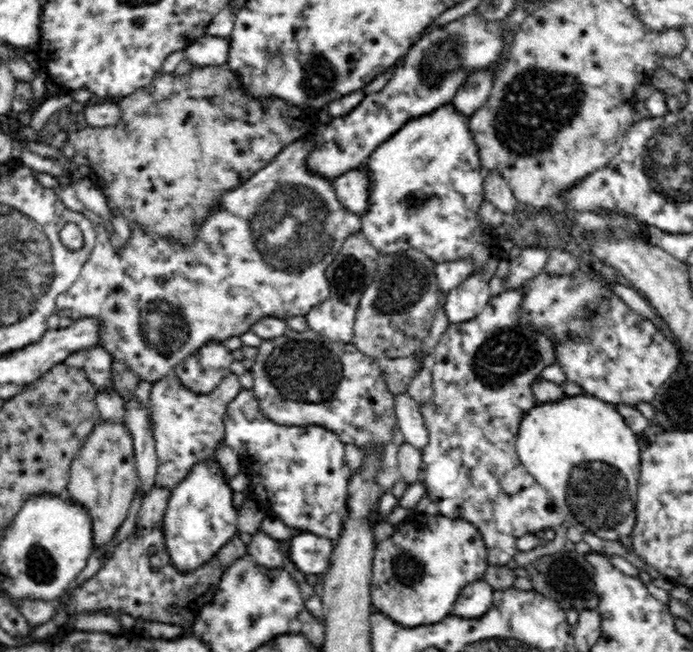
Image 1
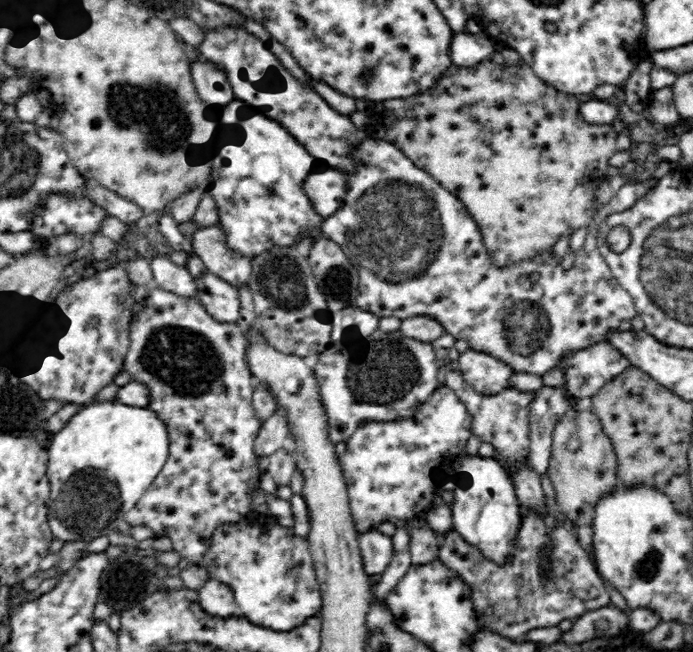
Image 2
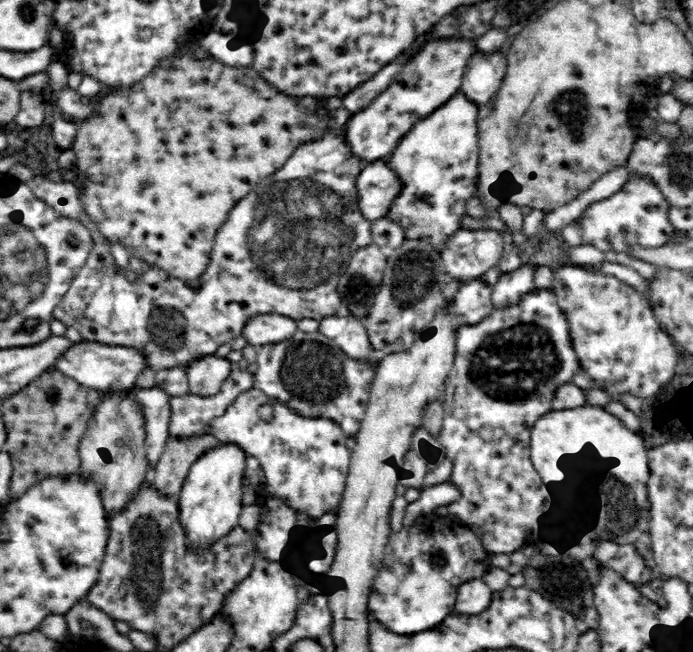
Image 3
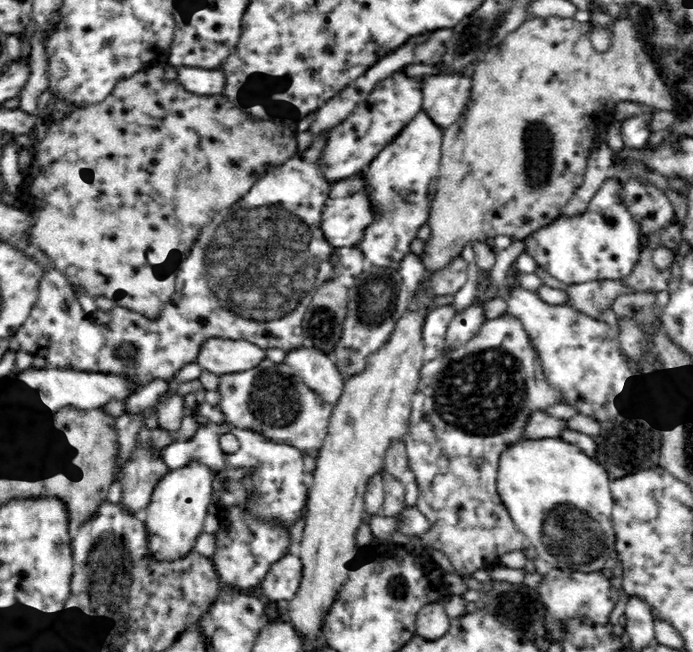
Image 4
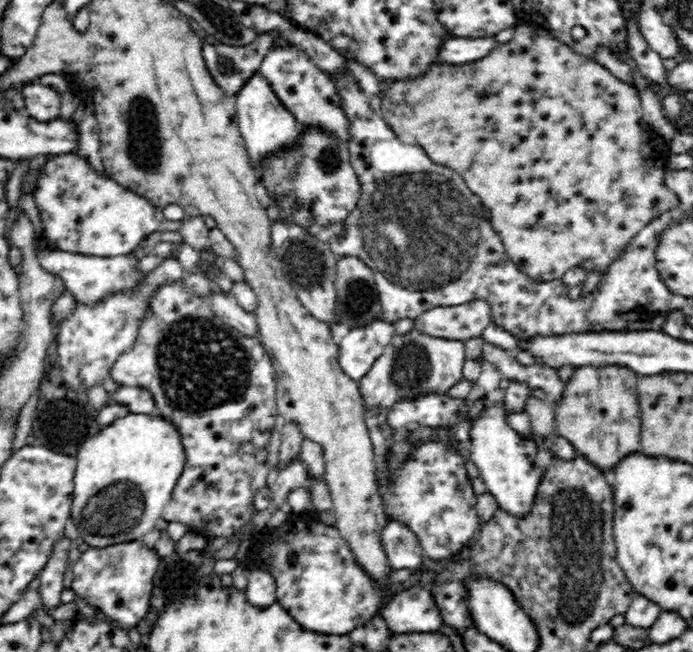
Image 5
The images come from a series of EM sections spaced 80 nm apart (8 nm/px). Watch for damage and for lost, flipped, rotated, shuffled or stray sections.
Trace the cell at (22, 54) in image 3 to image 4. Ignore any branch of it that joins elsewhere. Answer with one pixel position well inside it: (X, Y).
(15, 77)

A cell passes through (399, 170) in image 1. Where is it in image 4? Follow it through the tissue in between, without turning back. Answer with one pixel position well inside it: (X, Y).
(402, 182)

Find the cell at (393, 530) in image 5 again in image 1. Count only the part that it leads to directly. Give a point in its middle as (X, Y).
(311, 554)

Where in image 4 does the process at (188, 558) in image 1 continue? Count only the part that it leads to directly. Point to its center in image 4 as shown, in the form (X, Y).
(177, 510)

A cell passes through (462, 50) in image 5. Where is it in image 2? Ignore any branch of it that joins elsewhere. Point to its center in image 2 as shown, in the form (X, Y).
(466, 50)

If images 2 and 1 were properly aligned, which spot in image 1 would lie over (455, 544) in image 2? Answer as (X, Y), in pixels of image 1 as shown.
(234, 544)

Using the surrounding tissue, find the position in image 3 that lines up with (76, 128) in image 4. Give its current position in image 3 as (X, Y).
(116, 101)

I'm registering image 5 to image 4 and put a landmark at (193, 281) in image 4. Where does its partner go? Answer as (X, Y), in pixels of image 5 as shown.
(491, 246)

